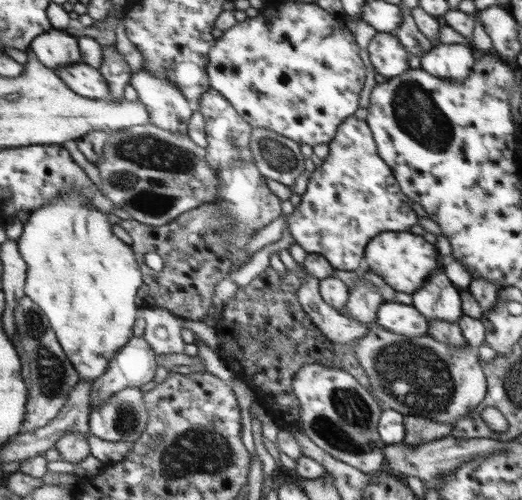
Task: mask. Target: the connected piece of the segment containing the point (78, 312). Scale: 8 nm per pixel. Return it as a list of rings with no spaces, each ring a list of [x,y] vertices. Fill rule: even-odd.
[[[77,192],[61,193],[41,210],[30,213],[23,227],[23,236],[17,241],[19,253],[28,266],[26,295],[47,314],[59,344],[80,372],[80,379],[100,379],[106,375],[120,349],[130,344],[135,323],[141,315],[138,295],[144,275],[133,245],[121,241],[111,231],[107,214],[97,210]]]

